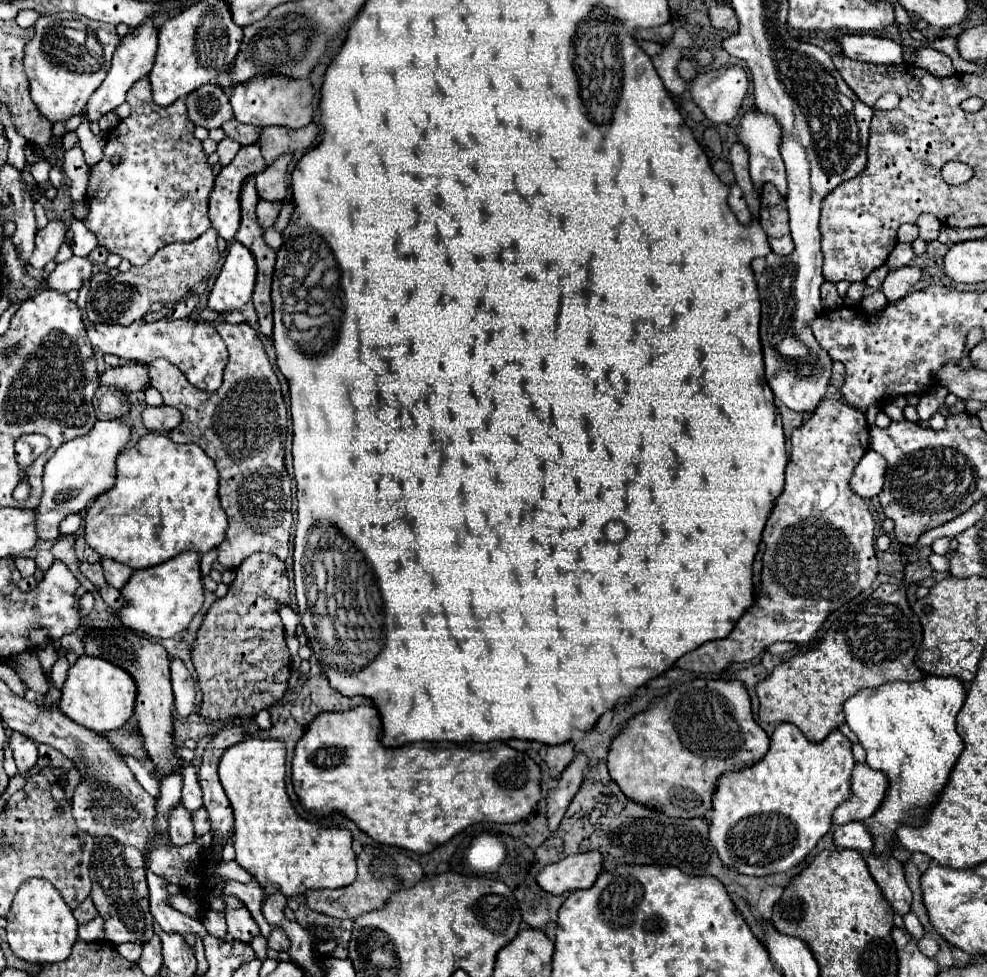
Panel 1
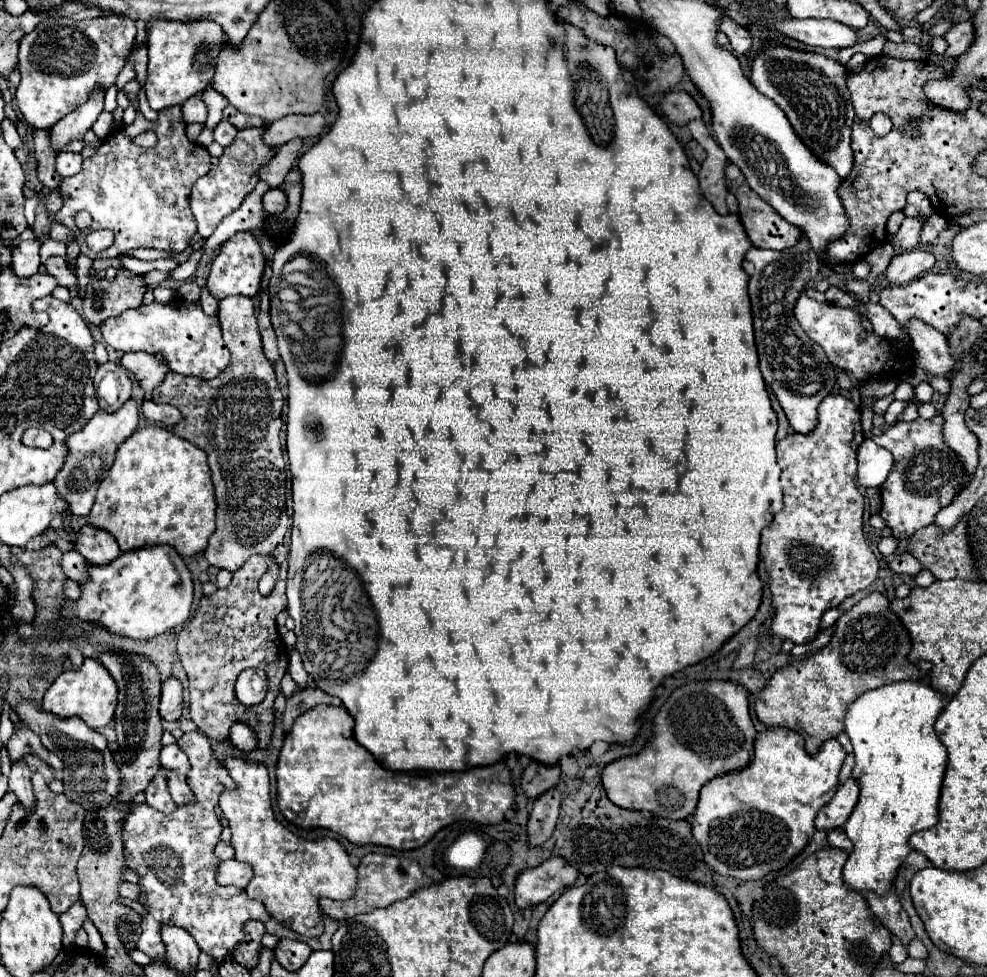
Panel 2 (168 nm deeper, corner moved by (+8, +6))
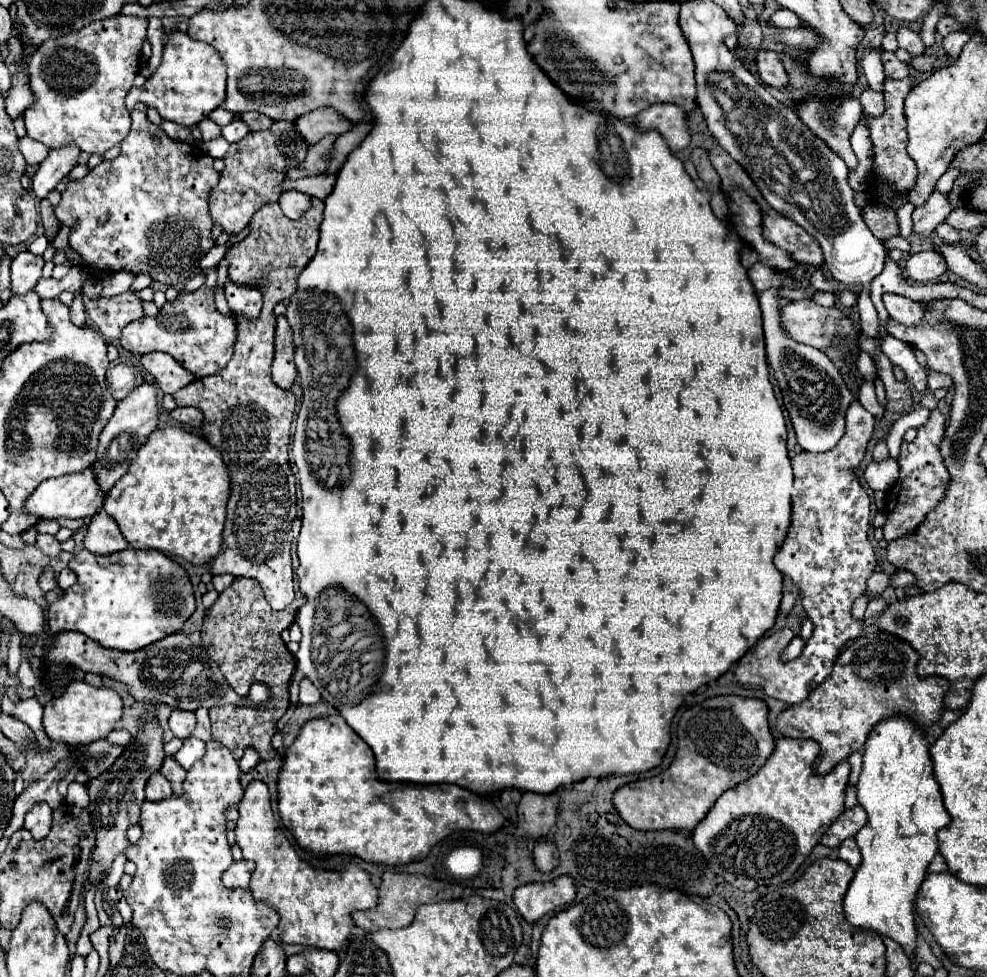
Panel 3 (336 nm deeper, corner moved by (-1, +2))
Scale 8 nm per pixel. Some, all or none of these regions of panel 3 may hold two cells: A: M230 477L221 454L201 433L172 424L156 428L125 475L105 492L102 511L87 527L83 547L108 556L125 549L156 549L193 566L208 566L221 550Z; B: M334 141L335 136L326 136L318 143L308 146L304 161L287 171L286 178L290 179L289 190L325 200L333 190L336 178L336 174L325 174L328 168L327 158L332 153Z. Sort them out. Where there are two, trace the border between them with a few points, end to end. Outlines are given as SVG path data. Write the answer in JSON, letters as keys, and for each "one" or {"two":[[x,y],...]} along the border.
{"A":{"two":[[102,511],[114,521],[130,547]]},"B":{"two":[[324,173],[307,176],[290,180]]}}

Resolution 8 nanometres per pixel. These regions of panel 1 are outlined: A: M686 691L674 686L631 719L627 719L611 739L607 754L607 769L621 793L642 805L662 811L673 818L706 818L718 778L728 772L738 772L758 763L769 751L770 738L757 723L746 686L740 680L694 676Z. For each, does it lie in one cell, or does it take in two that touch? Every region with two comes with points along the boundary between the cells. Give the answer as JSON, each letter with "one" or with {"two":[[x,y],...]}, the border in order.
{"A":"one"}

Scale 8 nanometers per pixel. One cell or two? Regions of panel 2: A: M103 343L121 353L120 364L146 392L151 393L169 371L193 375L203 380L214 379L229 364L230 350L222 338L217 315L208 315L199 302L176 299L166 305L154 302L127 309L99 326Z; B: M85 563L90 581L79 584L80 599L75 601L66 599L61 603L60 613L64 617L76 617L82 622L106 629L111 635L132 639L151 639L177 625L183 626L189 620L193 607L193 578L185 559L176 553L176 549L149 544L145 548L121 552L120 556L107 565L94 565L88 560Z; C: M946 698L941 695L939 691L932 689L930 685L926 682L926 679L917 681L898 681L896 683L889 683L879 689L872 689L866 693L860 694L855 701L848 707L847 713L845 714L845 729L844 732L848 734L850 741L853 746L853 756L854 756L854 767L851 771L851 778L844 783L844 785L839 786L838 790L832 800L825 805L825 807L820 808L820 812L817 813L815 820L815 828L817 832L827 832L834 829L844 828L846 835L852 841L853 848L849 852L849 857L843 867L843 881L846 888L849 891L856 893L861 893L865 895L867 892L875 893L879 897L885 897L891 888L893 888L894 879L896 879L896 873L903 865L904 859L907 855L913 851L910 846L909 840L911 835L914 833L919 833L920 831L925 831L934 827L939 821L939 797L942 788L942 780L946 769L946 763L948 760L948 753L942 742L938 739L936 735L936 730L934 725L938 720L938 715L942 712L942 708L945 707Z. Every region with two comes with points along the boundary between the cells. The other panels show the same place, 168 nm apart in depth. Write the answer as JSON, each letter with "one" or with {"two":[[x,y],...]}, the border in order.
{"A":{"two":[[121,355],[124,352],[138,350],[154,353],[167,364],[170,370]]},"B":"one","C":{"two":[[850,778],[857,783],[859,795],[849,817],[842,825],[843,827]]}}

